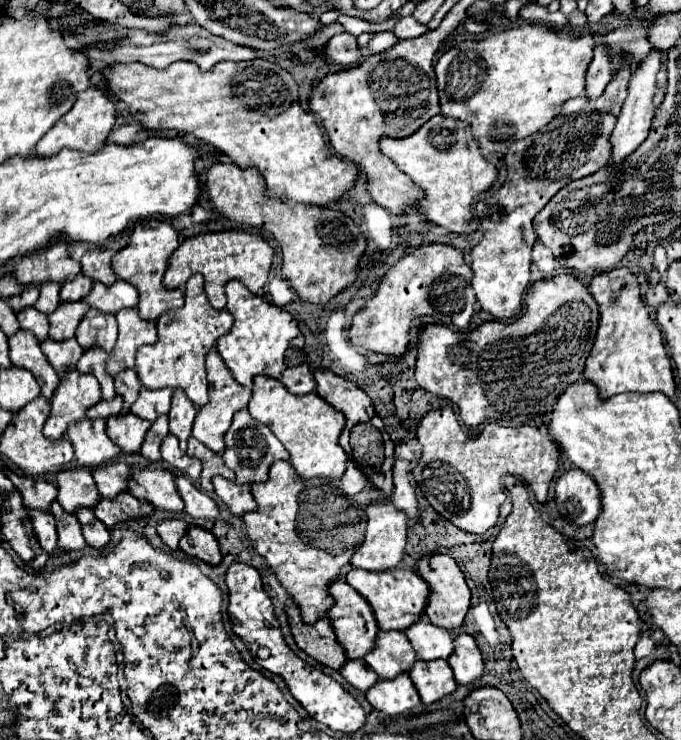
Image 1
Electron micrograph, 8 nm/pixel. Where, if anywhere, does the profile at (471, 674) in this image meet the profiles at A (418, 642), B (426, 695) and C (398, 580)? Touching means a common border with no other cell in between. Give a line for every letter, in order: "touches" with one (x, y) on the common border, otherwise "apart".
A: touches (453, 648)
B: touches (452, 672)
C: apart

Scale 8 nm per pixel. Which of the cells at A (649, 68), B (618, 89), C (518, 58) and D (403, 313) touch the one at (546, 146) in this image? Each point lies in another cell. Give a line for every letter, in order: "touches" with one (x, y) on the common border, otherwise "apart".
A: touches (610, 142)
B: touches (604, 112)
C: touches (531, 134)
D: touches (470, 283)

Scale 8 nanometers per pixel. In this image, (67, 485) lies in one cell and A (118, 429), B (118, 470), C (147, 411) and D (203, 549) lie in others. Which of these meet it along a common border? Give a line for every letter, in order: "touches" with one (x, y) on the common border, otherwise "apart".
A: apart
B: touches (95, 484)
C: apart
D: apart

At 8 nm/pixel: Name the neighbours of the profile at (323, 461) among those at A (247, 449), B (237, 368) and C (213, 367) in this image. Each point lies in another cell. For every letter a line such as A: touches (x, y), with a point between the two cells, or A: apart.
A: touches (271, 431)
B: touches (281, 383)
C: touches (249, 398)

